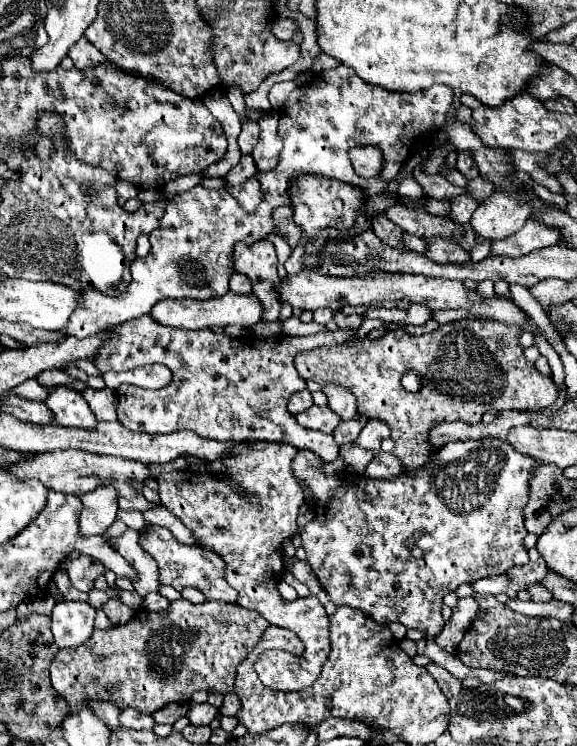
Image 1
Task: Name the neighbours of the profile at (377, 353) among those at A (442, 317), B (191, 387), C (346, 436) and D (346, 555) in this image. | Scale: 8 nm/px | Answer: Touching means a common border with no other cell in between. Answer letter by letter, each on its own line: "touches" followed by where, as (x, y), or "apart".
A: touches (456, 319)
B: touches (311, 350)
C: touches (363, 415)
D: touches (425, 464)

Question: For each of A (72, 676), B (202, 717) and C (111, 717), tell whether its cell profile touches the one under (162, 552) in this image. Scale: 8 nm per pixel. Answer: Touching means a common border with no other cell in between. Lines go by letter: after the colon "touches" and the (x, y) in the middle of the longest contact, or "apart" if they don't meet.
A: touches (221, 600)
B: apart
C: apart

